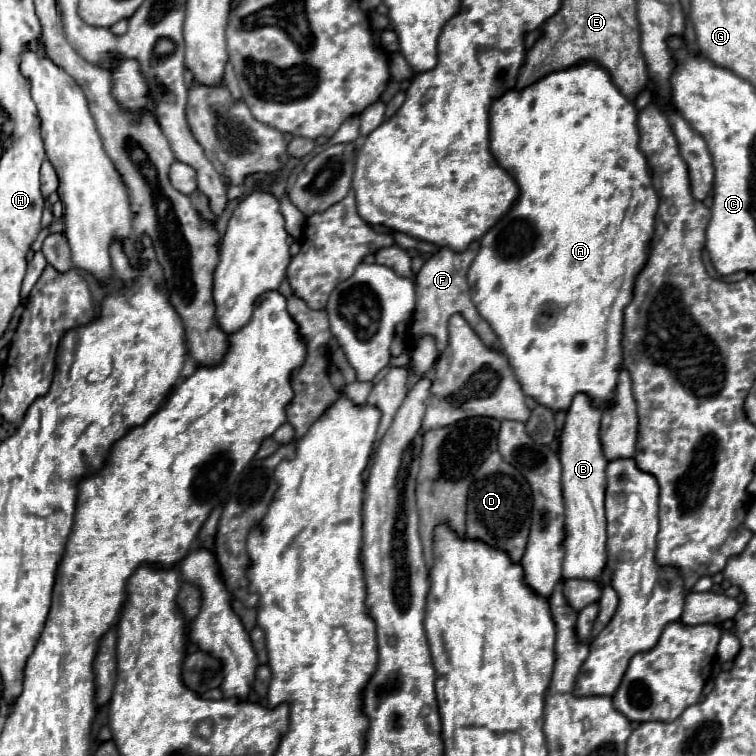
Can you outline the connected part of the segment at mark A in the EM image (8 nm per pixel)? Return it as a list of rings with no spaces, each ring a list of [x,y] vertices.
[[[583,61],[563,71],[553,71],[535,81],[533,85],[517,91],[509,89],[493,101],[491,111],[491,153],[497,163],[513,175],[519,185],[519,197],[513,207],[481,237],[481,249],[471,263],[467,281],[471,287],[471,299],[477,305],[481,317],[491,325],[499,337],[501,349],[507,355],[517,381],[525,395],[537,399],[537,403],[551,407],[553,411],[567,409],[575,393],[587,393],[595,405],[605,405],[615,393],[617,375],[621,369],[621,337],[623,337],[623,309],[633,297],[633,281],[641,271],[649,255],[649,239],[653,237],[653,223],[659,205],[659,197],[653,189],[647,157],[639,151],[639,129],[635,103],[625,97],[611,81],[611,75],[597,61]]]

